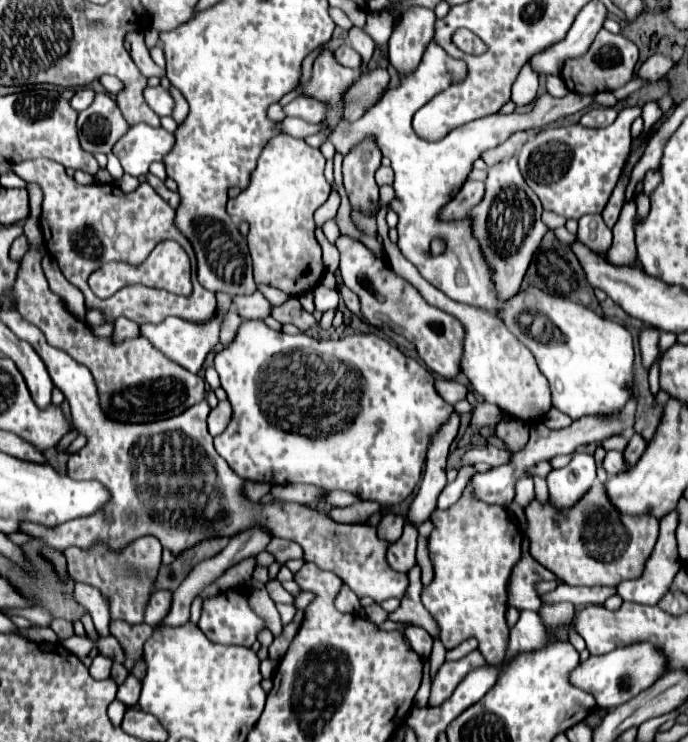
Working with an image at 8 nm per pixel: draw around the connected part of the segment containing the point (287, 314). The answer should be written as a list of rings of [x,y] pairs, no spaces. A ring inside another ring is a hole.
[[[289,298],[289,302],[285,302],[283,306],[273,308],[273,318],[279,320],[281,324],[293,324],[293,326],[301,328],[303,332],[319,328],[319,322],[315,320],[315,316],[305,312],[297,298]]]

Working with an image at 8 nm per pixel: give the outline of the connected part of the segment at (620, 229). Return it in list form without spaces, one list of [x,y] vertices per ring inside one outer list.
[[[637,182],[635,186],[635,194],[629,202],[625,202],[621,216],[617,220],[617,224],[613,226],[613,246],[607,252],[607,260],[623,266],[623,264],[633,264],[637,258],[635,252],[635,232],[633,232],[633,224],[637,222],[637,206],[635,206],[635,196],[643,190],[643,182]]]

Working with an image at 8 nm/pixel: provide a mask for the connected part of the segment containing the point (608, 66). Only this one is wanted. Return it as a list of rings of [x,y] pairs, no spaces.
[[[603,28],[597,34],[597,38],[593,40],[593,44],[589,46],[589,50],[585,52],[585,56],[565,60],[563,70],[561,70],[561,78],[571,92],[597,94],[597,92],[617,90],[621,86],[625,86],[633,78],[635,64],[637,64],[637,46],[631,40],[627,40],[625,36],[611,34]]]

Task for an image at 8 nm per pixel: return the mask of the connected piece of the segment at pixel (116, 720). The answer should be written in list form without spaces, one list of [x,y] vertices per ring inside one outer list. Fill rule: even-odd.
[[[115,699],[108,707],[107,714],[110,718],[111,722],[115,726],[120,726],[123,720],[124,714],[126,712],[127,707],[120,702],[119,700]]]

